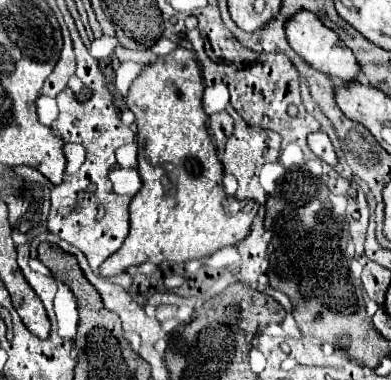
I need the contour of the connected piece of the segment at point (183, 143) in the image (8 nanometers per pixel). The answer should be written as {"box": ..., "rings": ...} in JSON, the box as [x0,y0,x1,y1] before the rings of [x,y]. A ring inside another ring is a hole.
{"box":[99,47,259,277],"rings":[[[183,47],[173,49],[169,55],[159,57],[151,65],[145,65],[139,77],[133,81],[127,95],[127,107],[135,113],[135,123],[139,127],[137,171],[141,175],[143,187],[129,205],[131,231],[127,239],[123,241],[121,249],[99,267],[99,273],[103,277],[123,273],[127,267],[141,265],[145,261],[159,265],[161,261],[183,263],[189,259],[201,259],[227,245],[237,245],[249,233],[251,221],[255,219],[255,207],[259,209],[259,205],[255,201],[237,201],[223,191],[223,167],[217,159],[217,149],[207,133],[207,115],[201,105],[203,89],[205,85],[195,53]]]}

